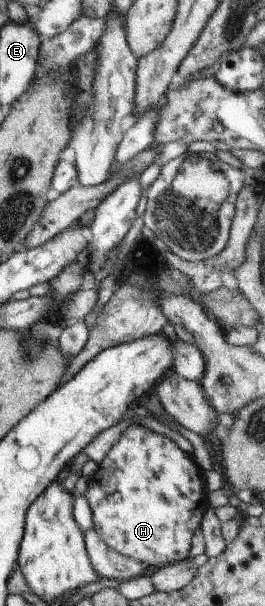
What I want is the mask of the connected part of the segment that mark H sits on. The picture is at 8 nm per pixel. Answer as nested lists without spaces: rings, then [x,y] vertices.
[[[141,425],[127,426],[117,442],[97,463],[85,496],[93,513],[94,530],[105,546],[129,560],[145,564],[148,571],[189,558],[191,537],[199,528],[205,509],[209,508],[201,470],[167,437]]]

